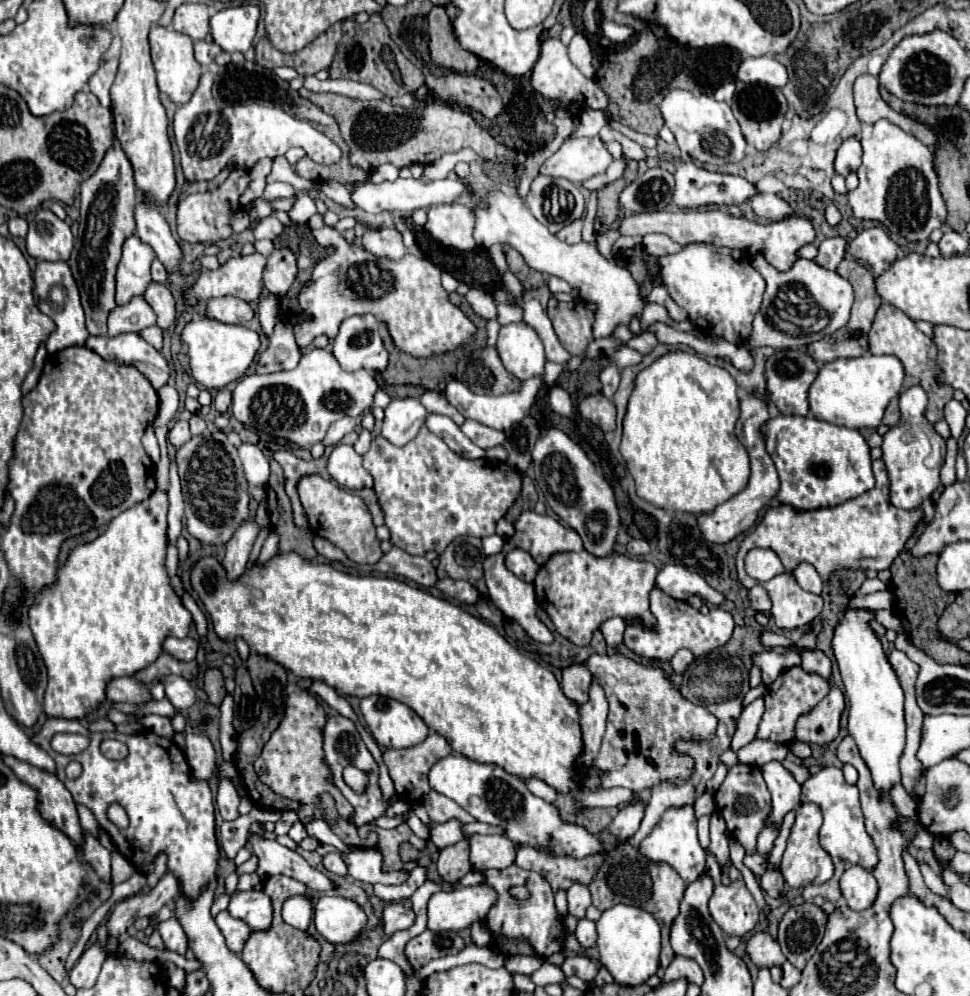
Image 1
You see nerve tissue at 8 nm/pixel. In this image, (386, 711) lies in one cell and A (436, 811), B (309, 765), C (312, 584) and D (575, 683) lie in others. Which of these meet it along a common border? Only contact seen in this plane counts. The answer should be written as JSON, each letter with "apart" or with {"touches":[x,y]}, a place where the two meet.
{"A":"apart","B":"apart","C":{"touches":[400,702]},"D":"apart"}

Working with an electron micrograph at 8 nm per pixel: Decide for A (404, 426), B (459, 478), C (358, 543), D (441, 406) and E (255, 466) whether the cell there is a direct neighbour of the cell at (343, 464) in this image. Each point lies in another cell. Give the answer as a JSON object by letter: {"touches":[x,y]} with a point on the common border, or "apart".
{"A":"apart","B":{"touches":[368,471]},"C":{"touches":[342,487]},"D":"apart","E":"apart"}

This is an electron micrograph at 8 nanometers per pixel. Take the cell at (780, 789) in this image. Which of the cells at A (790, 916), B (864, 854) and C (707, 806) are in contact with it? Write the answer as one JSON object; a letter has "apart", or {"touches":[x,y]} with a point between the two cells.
{"A":"apart","B":{"touches":[800,792]},"C":"apart"}

